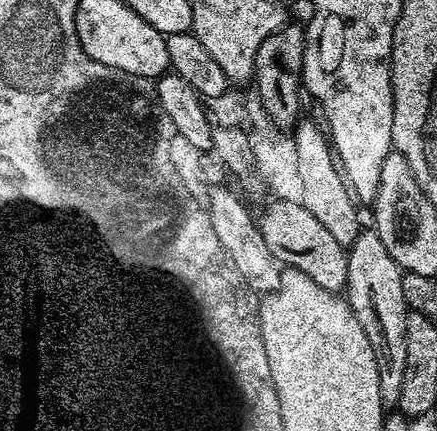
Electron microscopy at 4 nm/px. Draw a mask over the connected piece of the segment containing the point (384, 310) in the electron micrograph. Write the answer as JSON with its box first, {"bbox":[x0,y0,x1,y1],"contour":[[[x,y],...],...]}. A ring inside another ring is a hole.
{"bbox":[347,230,409,341],"contour":[[[361,230],[360,236],[352,242],[351,247],[347,248],[348,253],[348,286],[347,290],[364,291],[357,299],[354,299],[354,307],[358,312],[361,320],[368,321],[368,318],[373,315],[380,322],[380,331],[388,339],[397,339],[403,341],[406,337],[406,329],[408,323],[409,306],[404,296],[402,289],[402,281],[404,280],[405,272],[394,261],[392,256],[392,248],[376,231]]]}

